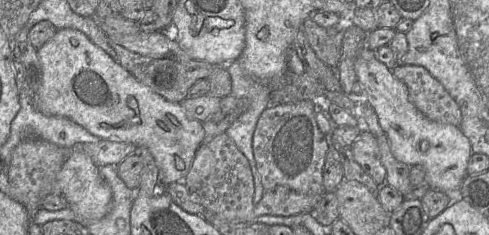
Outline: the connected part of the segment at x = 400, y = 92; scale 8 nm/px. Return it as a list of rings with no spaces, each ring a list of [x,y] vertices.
[[[363,46],[355,60],[357,82],[366,92],[368,104],[377,114],[379,123],[388,137],[395,158],[410,166],[420,165],[425,170],[425,182],[431,189],[445,192],[452,200],[460,200],[461,186],[467,176],[467,165],[473,154],[469,139],[459,127],[435,122],[425,117],[411,102],[406,84],[396,78],[393,72],[375,57],[375,51]]]

